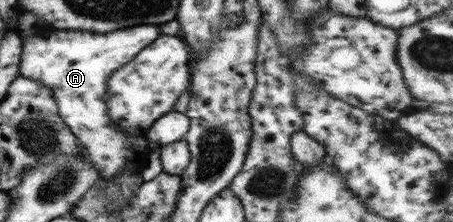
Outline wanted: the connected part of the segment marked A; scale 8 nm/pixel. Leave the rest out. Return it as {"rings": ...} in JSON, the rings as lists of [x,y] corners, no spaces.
{"rings":[[[138,25],[109,33],[97,33],[90,31],[77,30],[55,30],[46,35],[37,34],[36,36],[22,37],[22,52],[18,71],[19,77],[39,81],[49,87],[53,98],[57,102],[58,112],[61,119],[71,128],[76,135],[79,145],[85,151],[92,164],[99,170],[101,179],[110,180],[116,176],[123,168],[125,163],[136,158],[139,153],[135,147],[129,143],[128,133],[125,133],[109,117],[107,104],[105,103],[107,94],[107,80],[109,76],[131,61],[144,47],[152,44],[160,36],[158,25]]]}

